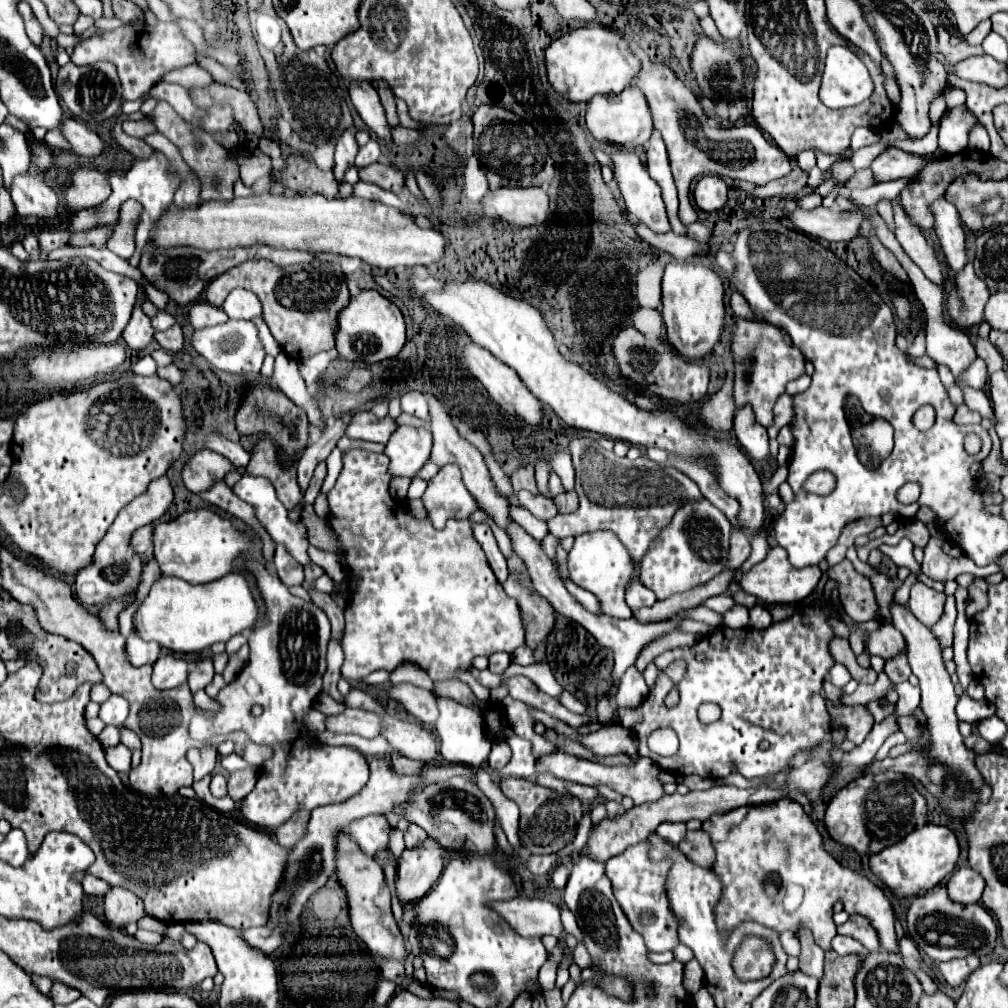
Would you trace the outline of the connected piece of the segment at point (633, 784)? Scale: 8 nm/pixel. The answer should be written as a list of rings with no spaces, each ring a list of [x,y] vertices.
[[[552,752],[552,754],[546,754],[542,756],[538,762],[536,762],[536,774],[552,774],[560,780],[568,780],[568,782],[576,782],[576,784],[584,784],[584,786],[608,786],[616,792],[620,792],[622,796],[630,796],[634,800],[636,806],[644,804],[644,802],[652,802],[652,800],[658,800],[664,790],[662,790],[662,784],[658,782],[658,772],[660,768],[656,768],[656,764],[652,764],[652,760],[640,756],[638,758],[638,764],[634,768],[624,768],[624,766],[602,766],[598,762],[590,762],[590,760],[582,760],[582,758],[576,758],[576,756],[570,756],[570,754],[564,754],[564,752]]]

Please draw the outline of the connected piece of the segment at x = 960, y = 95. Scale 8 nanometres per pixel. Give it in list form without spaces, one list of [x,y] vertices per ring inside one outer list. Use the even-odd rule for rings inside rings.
[[[960,88],[948,90],[948,92],[946,92],[946,102],[948,102],[950,108],[952,108],[952,106],[962,106],[962,104],[966,104],[966,92],[960,90]]]

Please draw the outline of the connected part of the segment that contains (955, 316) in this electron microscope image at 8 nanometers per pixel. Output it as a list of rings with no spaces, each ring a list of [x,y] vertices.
[[[970,256],[964,270],[956,272],[956,288],[948,292],[946,310],[958,328],[972,328],[984,322],[984,308],[990,298],[988,286],[974,276],[974,258]]]

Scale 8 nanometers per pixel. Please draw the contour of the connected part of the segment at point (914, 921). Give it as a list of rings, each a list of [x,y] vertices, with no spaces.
[[[946,886],[918,892],[908,906],[906,924],[908,936],[914,940],[918,950],[936,962],[964,958],[968,954],[986,956],[994,950],[998,940],[998,924],[992,914],[980,904],[960,904],[950,900]]]

